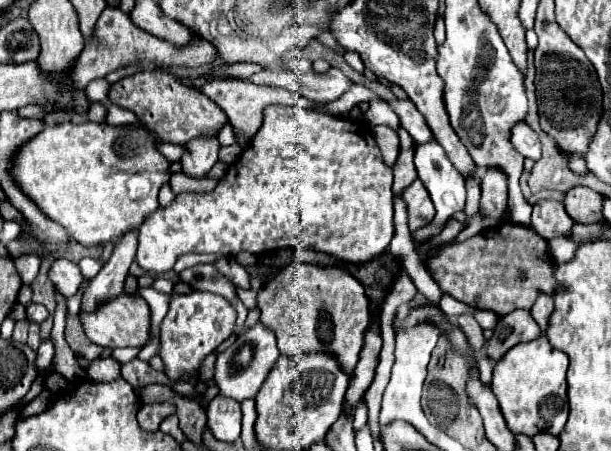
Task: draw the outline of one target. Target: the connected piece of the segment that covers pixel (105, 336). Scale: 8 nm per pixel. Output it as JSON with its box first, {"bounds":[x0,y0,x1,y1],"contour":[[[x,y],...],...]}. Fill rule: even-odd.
{"bounds":[79,294,151,350],"contour":[[[121,294],[117,296],[117,300],[111,300],[109,304],[105,304],[105,308],[91,314],[81,314],[79,318],[87,338],[101,348],[111,348],[111,350],[125,348],[125,346],[143,348],[151,340],[151,310],[141,296]]]}

